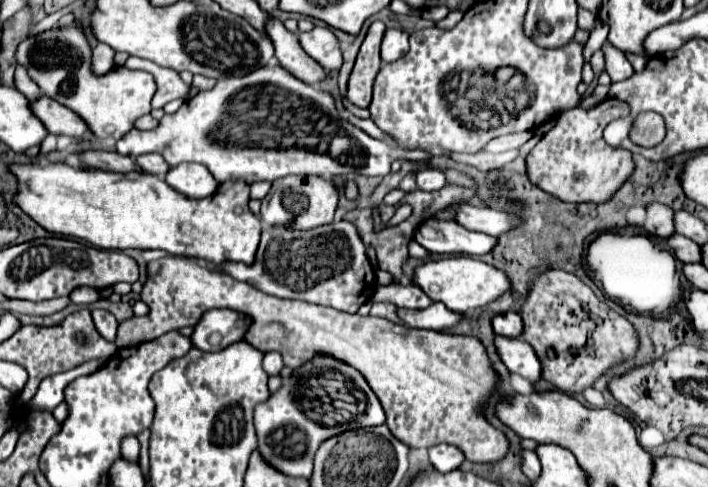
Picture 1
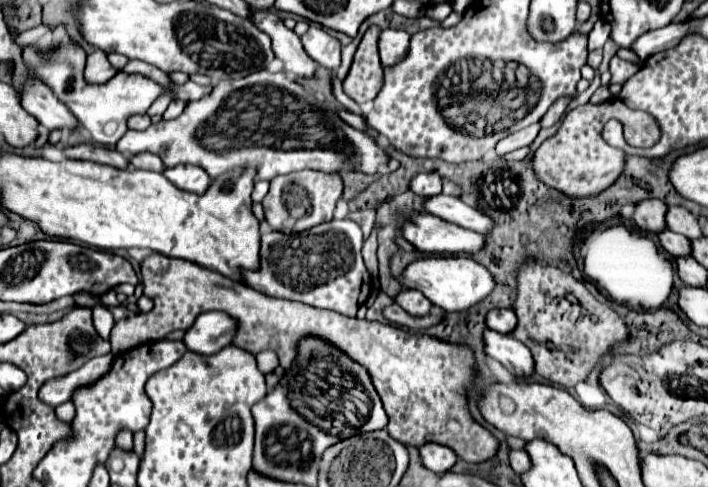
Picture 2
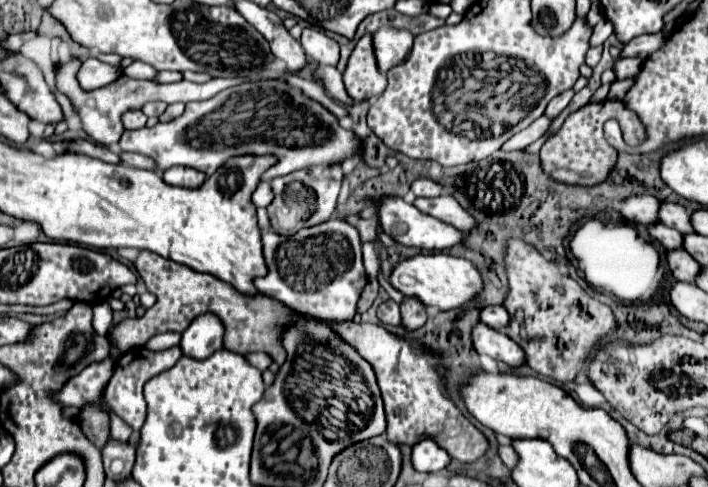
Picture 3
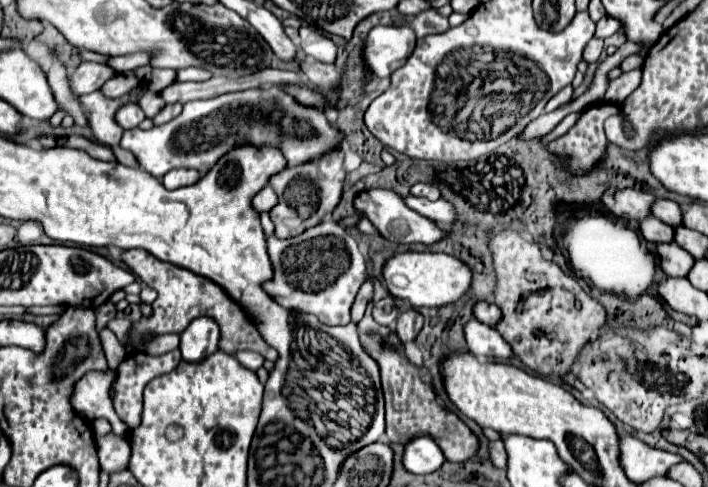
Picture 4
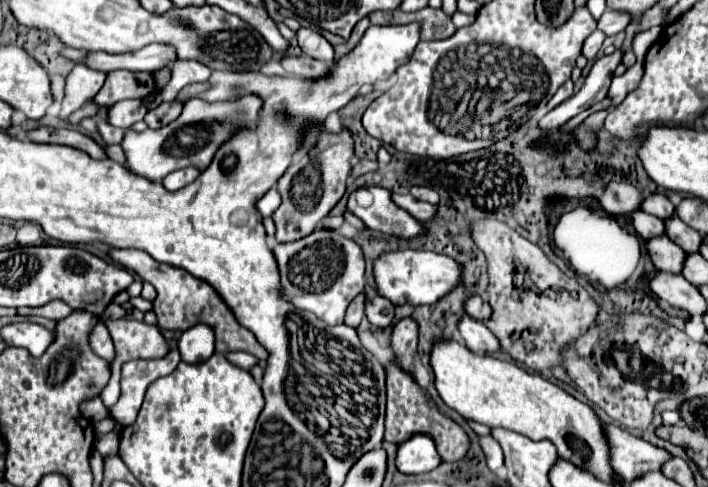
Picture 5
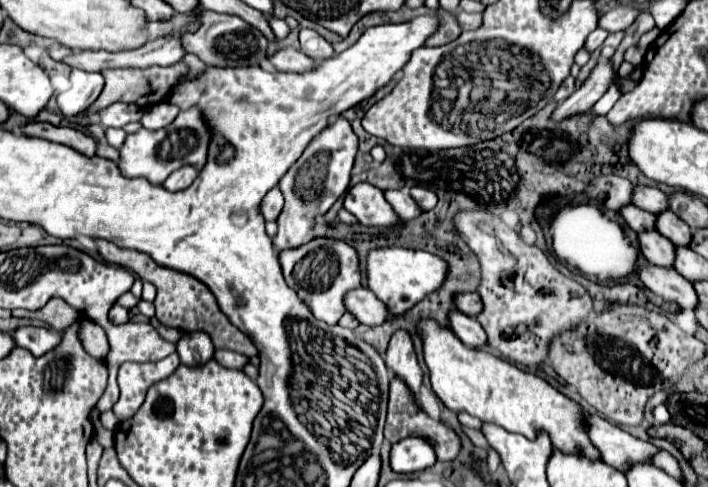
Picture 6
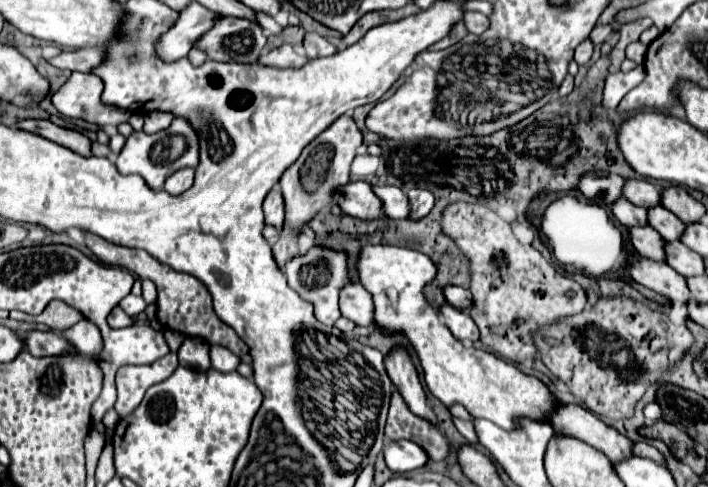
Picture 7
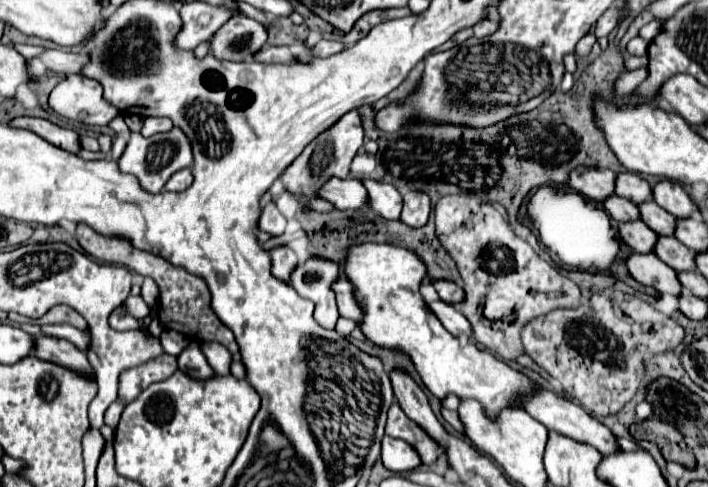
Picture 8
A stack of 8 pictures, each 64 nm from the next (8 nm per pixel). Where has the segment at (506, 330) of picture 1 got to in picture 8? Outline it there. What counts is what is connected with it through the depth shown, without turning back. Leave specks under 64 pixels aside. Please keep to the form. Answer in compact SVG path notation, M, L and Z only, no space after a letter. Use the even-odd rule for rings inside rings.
M438 280L434 282L434 288L436 292L440 294L440 298L448 304L456 304L460 306L462 300L464 300L464 290L460 286L456 286L454 282L446 282L446 280Z

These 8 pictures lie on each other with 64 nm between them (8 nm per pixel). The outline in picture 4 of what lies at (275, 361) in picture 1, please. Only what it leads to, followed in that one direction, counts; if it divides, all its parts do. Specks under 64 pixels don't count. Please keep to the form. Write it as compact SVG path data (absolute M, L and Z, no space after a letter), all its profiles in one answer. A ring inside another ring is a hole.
M238 352L234 354L238 358L238 362L250 370L258 370L264 364L264 358L258 356L258 352Z

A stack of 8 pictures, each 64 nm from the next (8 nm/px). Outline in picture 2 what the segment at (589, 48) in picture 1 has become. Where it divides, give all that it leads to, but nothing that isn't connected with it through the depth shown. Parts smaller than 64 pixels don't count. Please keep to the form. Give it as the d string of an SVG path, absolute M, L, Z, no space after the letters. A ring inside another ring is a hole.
M598 20L592 32L588 34L588 52L602 48L608 38L610 38L610 24L606 24L606 20Z

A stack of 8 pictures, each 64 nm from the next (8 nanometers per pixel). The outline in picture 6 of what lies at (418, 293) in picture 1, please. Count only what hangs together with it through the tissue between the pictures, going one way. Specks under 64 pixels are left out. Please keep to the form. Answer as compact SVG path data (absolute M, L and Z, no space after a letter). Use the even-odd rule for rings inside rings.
M400 328L400 330L394 332L390 346L388 346L388 352L384 356L384 362L396 376L400 376L408 384L408 388L418 398L422 374L420 374L420 366L418 366L418 360L416 360L412 336L410 336L408 330Z

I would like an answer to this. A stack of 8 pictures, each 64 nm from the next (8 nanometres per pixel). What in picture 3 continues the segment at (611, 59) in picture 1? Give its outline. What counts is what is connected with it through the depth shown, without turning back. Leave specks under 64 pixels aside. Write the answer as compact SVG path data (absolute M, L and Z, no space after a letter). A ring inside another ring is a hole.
M620 58L614 62L614 74L616 80L624 80L624 78L632 78L640 72L642 60L640 58Z

